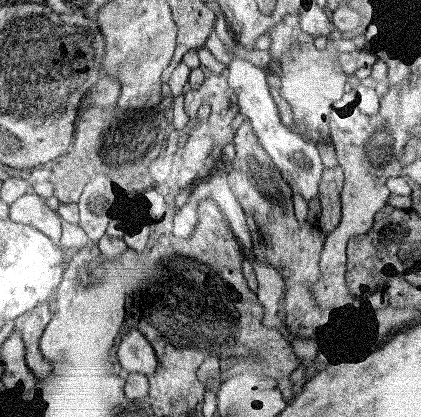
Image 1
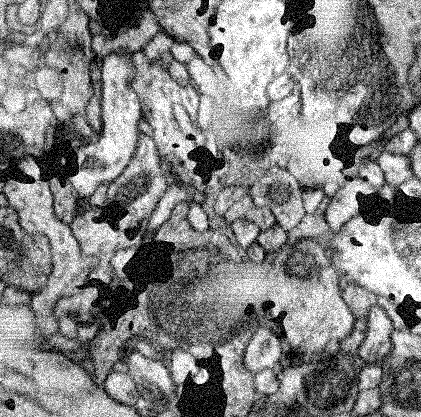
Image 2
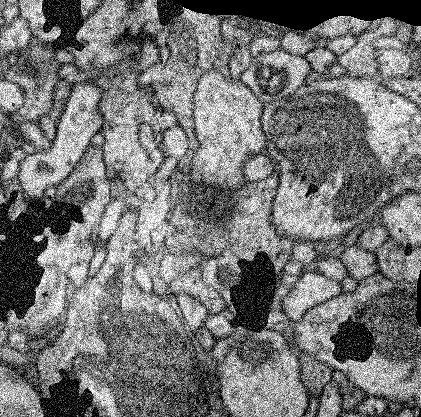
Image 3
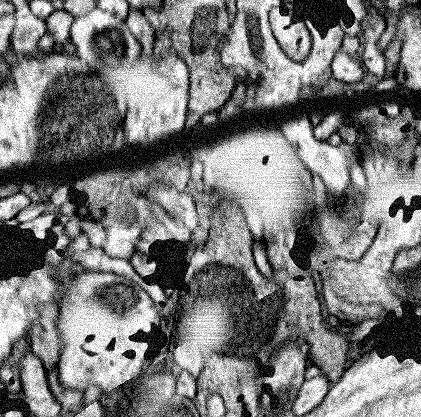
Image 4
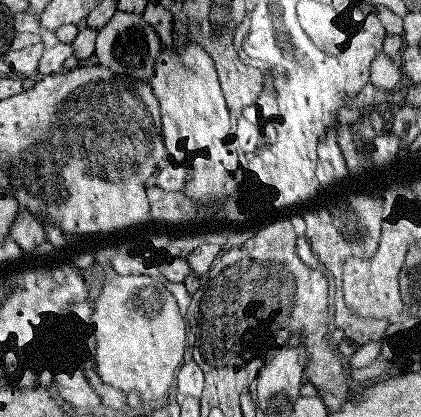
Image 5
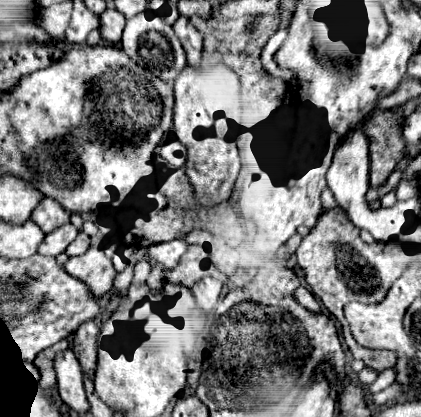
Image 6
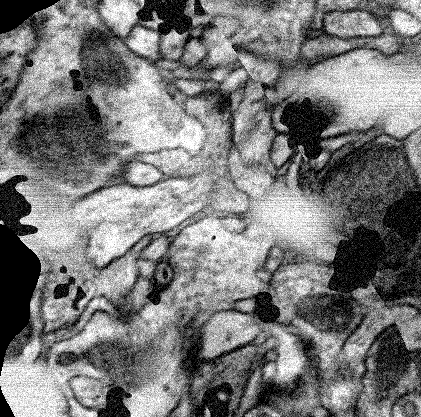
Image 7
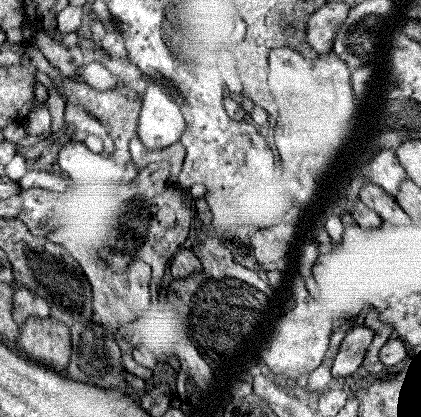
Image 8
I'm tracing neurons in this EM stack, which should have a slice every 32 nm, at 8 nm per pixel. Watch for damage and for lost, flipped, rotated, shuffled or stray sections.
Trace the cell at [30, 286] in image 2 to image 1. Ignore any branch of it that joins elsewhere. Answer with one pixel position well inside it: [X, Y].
[371, 261]

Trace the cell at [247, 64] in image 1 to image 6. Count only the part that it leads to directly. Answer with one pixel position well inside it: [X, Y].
[348, 173]

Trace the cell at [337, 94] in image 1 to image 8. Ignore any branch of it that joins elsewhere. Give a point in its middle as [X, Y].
[97, 77]

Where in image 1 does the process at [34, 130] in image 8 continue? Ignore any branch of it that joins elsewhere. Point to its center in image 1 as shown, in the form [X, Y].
[368, 99]

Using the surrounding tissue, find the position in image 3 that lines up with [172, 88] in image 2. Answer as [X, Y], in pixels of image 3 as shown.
[148, 109]

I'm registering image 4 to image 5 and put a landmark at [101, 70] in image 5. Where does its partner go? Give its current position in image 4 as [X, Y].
[76, 64]

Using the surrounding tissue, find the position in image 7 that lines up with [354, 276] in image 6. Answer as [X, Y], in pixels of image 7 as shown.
[327, 308]

